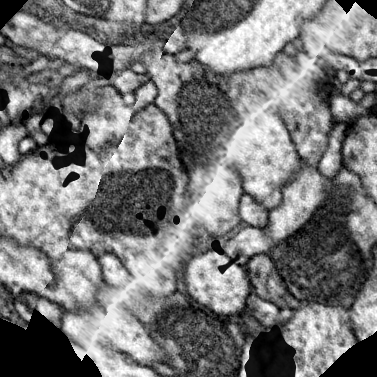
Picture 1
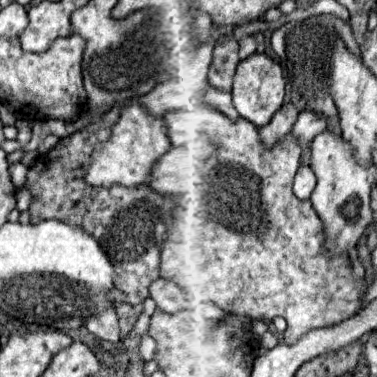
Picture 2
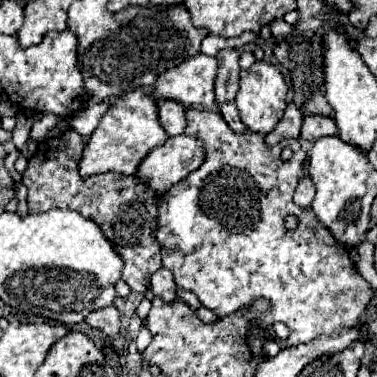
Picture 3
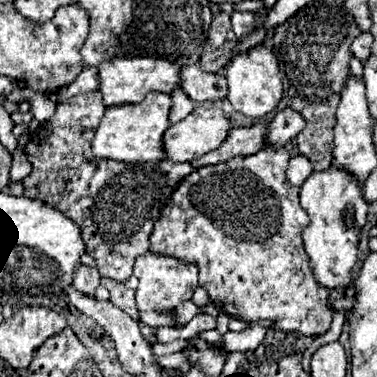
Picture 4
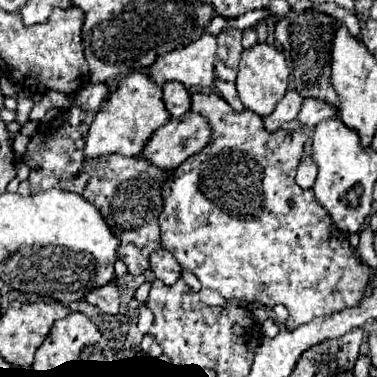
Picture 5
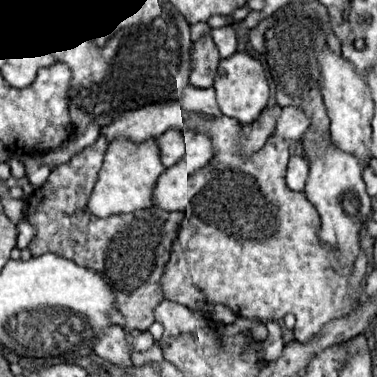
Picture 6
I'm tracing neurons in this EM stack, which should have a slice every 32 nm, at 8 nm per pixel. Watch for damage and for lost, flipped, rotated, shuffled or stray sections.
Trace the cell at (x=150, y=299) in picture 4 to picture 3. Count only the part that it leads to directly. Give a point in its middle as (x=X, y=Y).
(x=162, y=284)

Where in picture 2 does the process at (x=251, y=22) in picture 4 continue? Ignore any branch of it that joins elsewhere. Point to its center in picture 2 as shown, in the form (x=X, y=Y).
(x=248, y=45)

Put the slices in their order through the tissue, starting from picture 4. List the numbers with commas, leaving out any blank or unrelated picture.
4, 1, 6, 2, 5, 3

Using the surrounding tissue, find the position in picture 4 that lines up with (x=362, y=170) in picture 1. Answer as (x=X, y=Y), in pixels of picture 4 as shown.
(x=73, y=52)

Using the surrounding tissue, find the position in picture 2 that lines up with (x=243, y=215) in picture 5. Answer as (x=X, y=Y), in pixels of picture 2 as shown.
(x=241, y=226)

